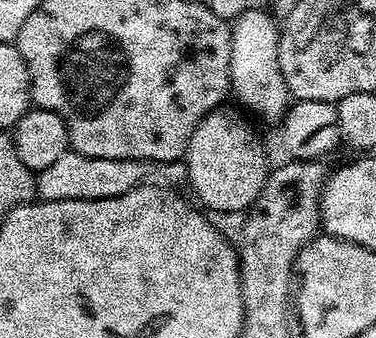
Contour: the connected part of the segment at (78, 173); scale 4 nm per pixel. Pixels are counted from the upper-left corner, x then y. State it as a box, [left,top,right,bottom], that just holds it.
[36,149,187,202]

